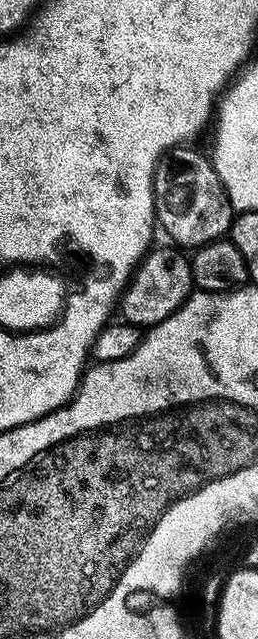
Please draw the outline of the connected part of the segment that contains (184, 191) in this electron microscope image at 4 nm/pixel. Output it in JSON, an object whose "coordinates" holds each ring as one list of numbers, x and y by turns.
{"coordinates":[[174,146,154,165,155,221,172,238,171,243,184,250,198,249,227,235,236,214,213,161,192,147]]}

